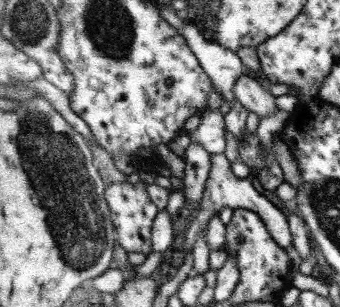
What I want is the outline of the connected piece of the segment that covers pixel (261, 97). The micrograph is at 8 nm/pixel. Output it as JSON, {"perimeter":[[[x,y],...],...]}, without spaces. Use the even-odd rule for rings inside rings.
{"perimeter":[[[243,75],[238,80],[235,85],[235,96],[247,110],[261,118],[269,116],[279,109],[276,97],[271,94],[271,90],[253,77]]]}

